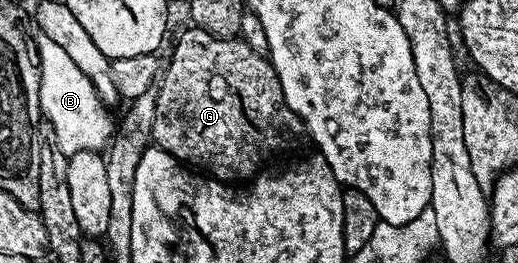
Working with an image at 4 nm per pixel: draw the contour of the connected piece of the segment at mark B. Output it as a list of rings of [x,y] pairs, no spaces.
[[[38,35],[35,40],[35,56],[41,70],[39,86],[39,107],[46,116],[48,127],[55,134],[57,149],[64,156],[71,157],[77,152],[95,152],[104,149],[115,135],[115,127],[109,121],[110,109],[101,103],[95,86],[71,62],[67,50],[62,50],[59,42]]]

